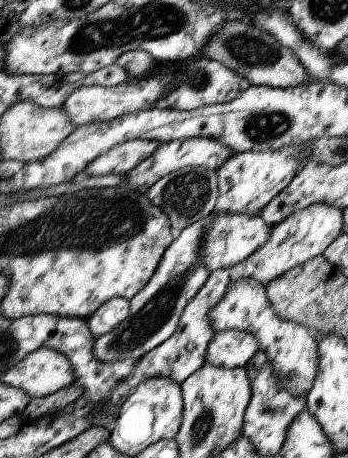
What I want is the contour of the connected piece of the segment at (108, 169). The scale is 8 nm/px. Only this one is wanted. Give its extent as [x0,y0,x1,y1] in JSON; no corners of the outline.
[83,140,161,176]

